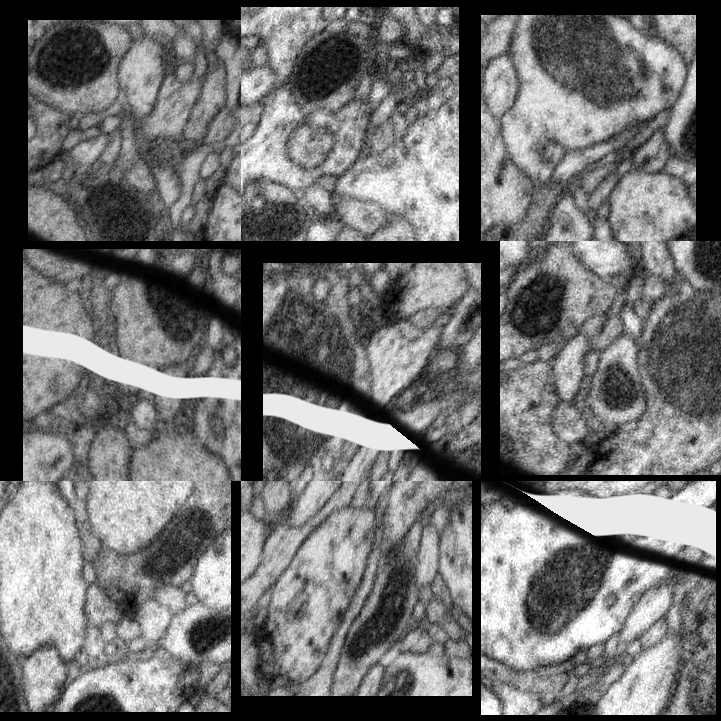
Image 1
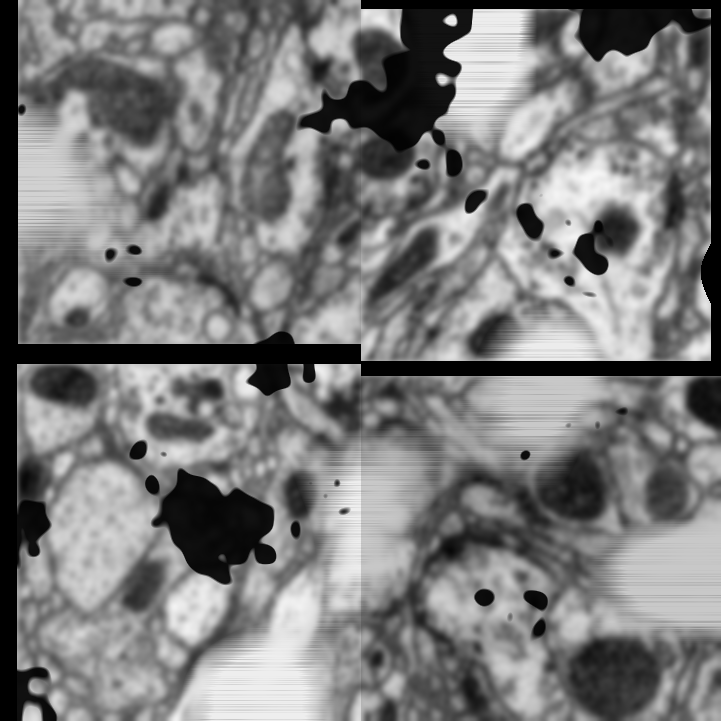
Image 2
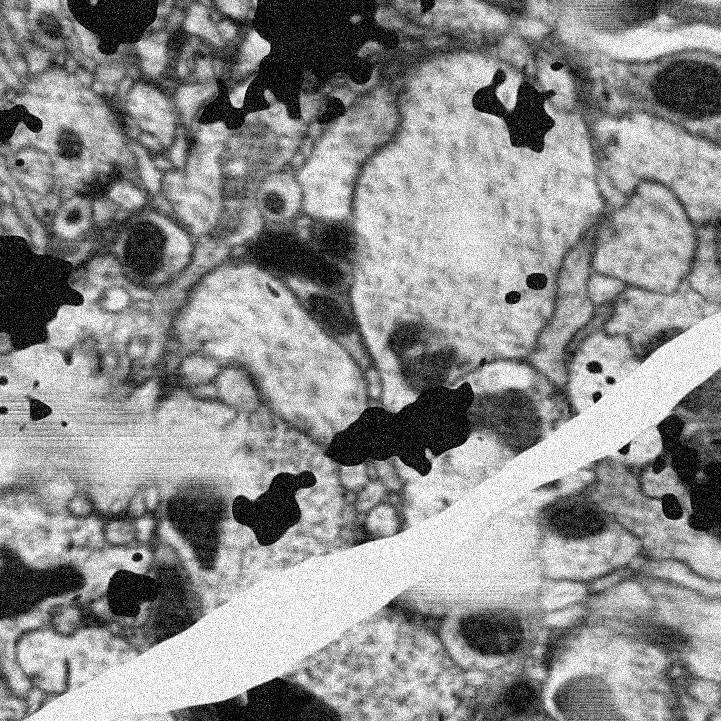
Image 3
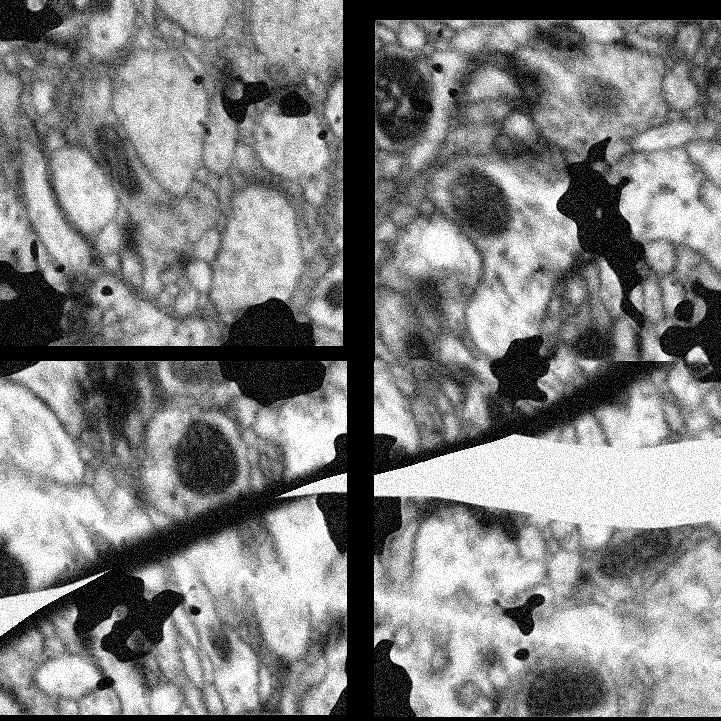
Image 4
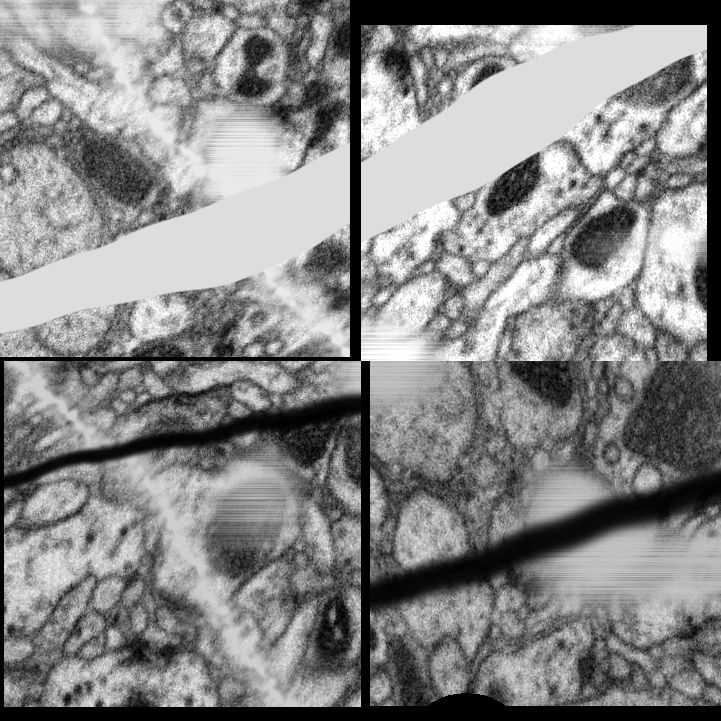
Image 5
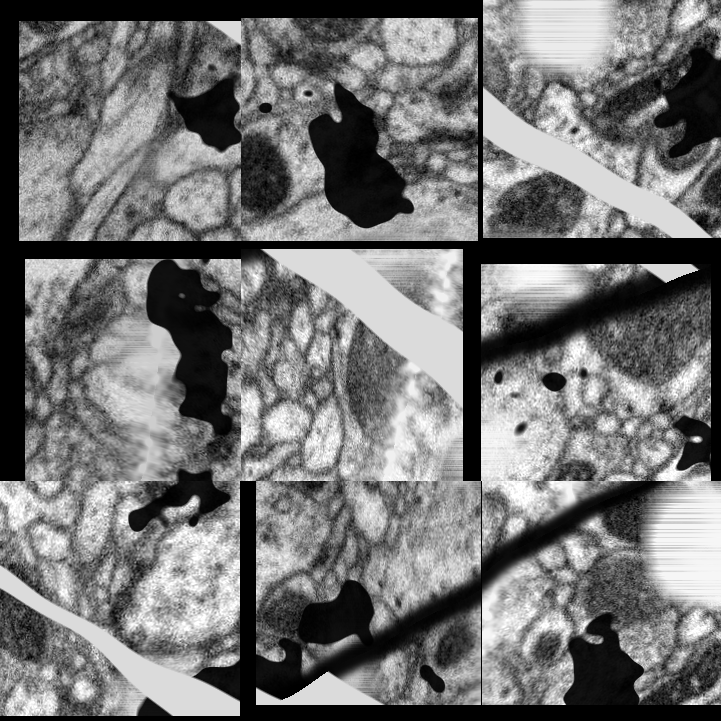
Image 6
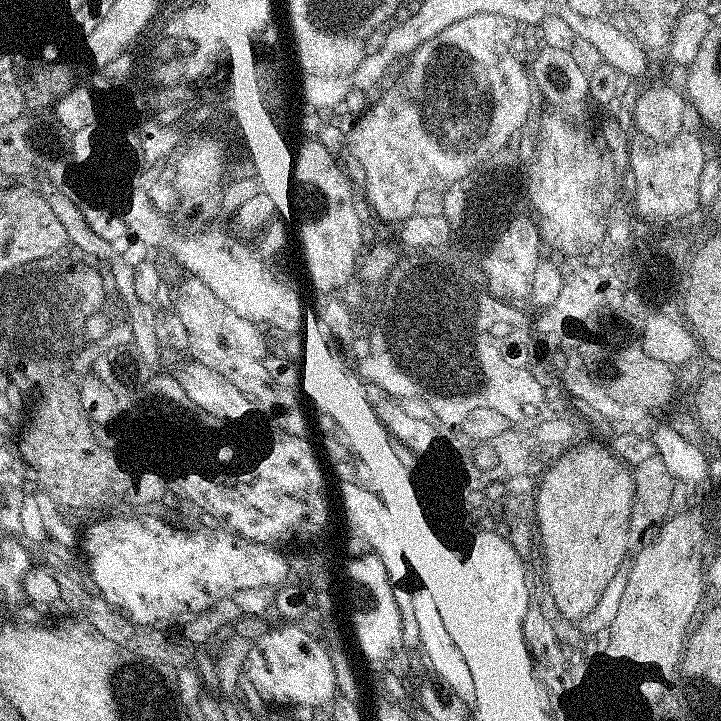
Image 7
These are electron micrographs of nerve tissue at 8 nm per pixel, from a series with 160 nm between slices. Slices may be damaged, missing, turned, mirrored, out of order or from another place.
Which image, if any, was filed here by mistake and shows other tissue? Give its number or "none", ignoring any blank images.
3

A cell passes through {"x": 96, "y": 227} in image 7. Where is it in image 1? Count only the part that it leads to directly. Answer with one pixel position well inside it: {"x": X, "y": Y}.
{"x": 605, "y": 257}

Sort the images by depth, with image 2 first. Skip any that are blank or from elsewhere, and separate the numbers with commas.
2, 4, 5, 6, 1, 7

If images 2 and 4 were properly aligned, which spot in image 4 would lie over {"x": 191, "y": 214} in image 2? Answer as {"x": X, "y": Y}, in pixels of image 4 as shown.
{"x": 446, "y": 555}

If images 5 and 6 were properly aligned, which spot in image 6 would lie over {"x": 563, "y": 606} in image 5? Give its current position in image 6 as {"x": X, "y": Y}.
{"x": 329, "y": 96}

